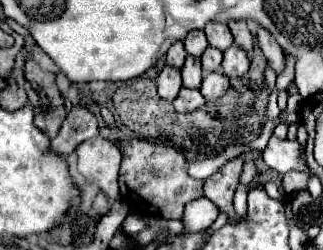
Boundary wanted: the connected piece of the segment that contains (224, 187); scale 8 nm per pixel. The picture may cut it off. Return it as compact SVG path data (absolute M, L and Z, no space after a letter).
M231 159L219 173L205 179L205 197L213 201L219 207L219 211L223 211L229 217L231 225L243 221L237 219L233 209L233 193L241 175L241 167L243 167L243 159Z

